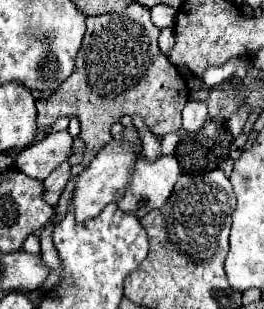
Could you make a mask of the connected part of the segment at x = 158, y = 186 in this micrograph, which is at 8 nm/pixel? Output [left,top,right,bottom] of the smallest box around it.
[118,156,180,218]

